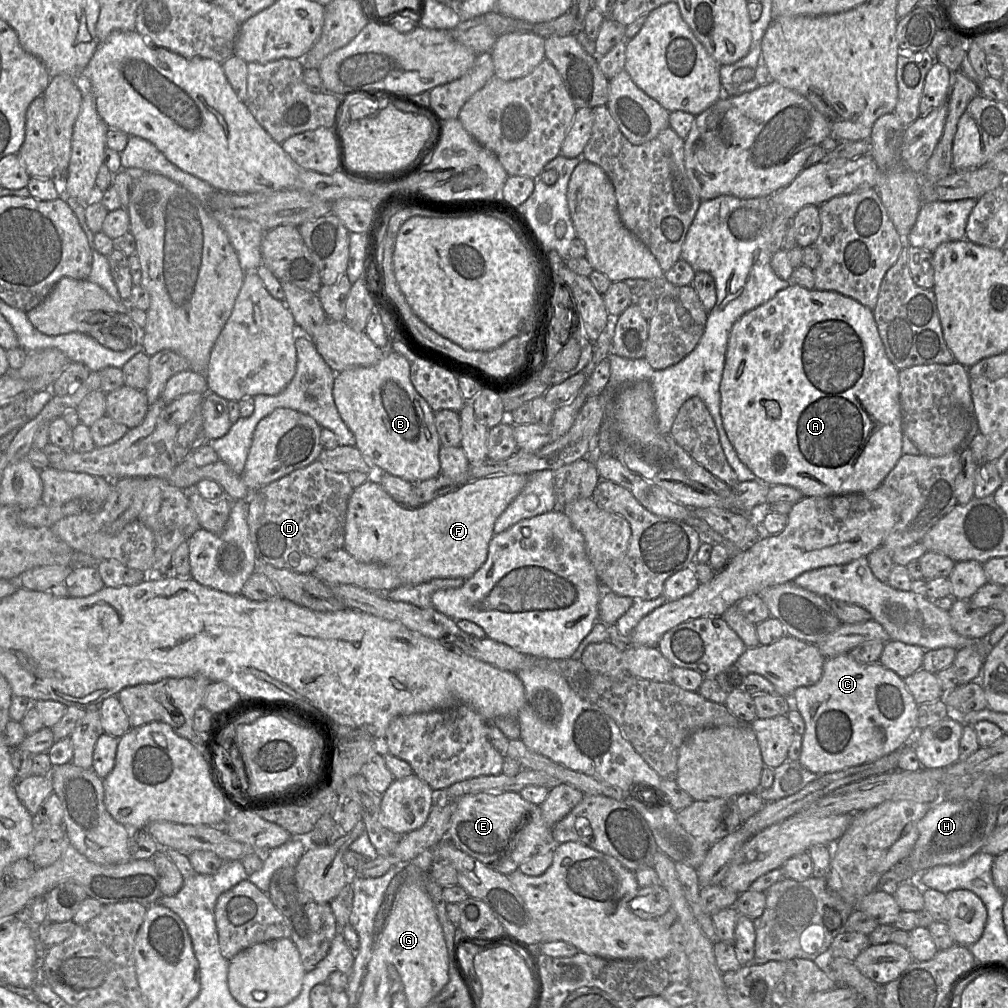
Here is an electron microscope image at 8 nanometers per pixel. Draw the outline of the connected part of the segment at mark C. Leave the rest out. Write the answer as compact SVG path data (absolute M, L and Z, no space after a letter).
M849 653L841 654L832 658L827 658L823 667L823 674L820 680L814 685L801 686L796 688L792 696L788 697L788 699L791 700L792 707L799 711L805 724L805 731L803 733L801 745L801 753L798 758L798 762L807 770L818 775L829 772L836 772L849 767L858 766L878 760L885 755L900 750L903 746L909 745L909 743L914 739L917 732L918 704L916 704L913 696L908 691L904 680L892 670L885 668L879 662L859 663Z

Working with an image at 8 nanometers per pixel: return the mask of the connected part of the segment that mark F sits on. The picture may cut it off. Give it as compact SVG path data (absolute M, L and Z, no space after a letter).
M524 474L483 477L469 481L417 508L409 508L396 502L376 478L370 478L354 488L348 500L343 547L358 561L390 567L402 585L420 584L434 578L467 579L485 562L497 518L521 492L526 482L527 475Z

